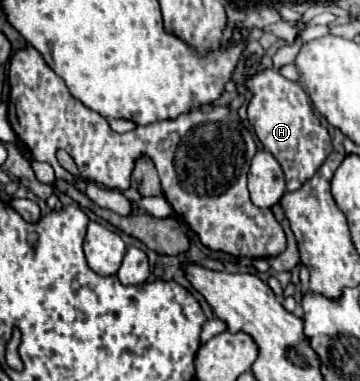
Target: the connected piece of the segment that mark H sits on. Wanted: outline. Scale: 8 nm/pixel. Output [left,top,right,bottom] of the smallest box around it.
[247,70,333,190]

